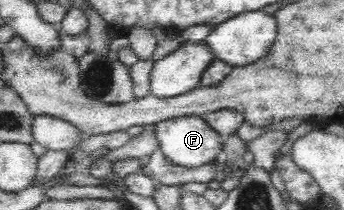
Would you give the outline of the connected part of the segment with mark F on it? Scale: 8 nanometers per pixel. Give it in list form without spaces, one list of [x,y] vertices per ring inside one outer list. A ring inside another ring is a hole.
[[[180,116],[170,120],[162,120],[155,124],[154,134],[159,142],[159,148],[164,157],[183,168],[197,168],[211,164],[222,150],[222,137],[200,116]]]

